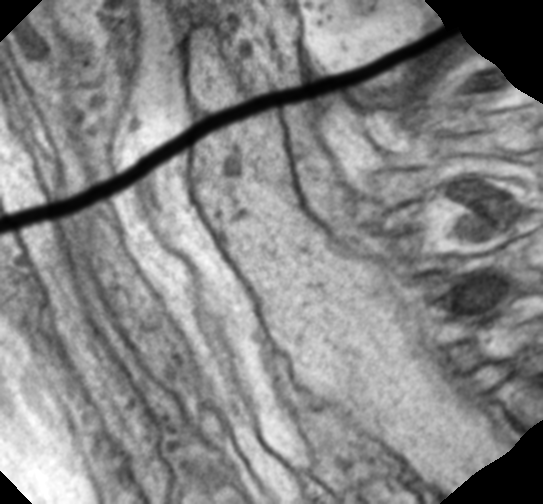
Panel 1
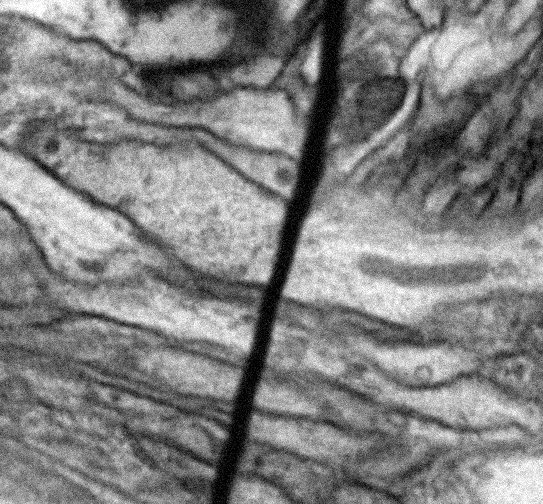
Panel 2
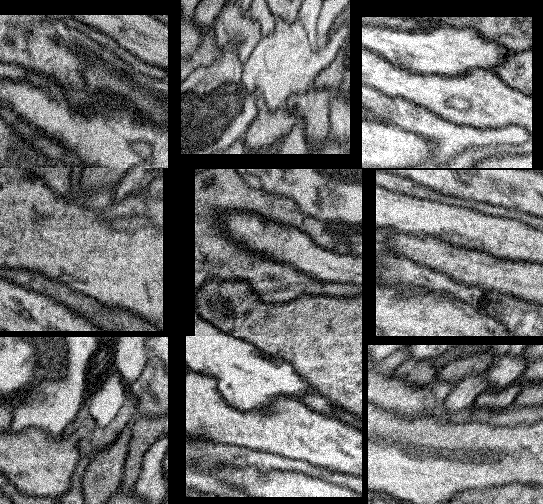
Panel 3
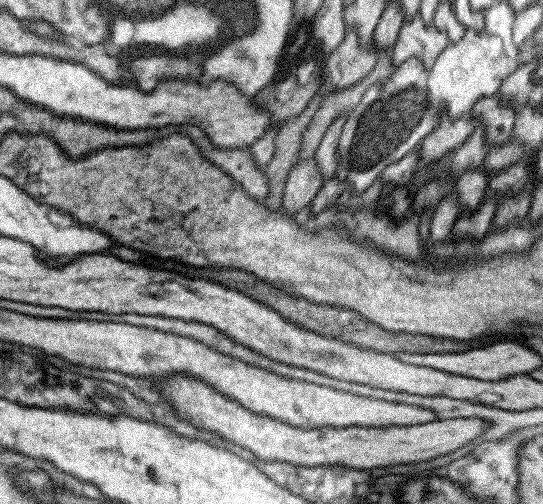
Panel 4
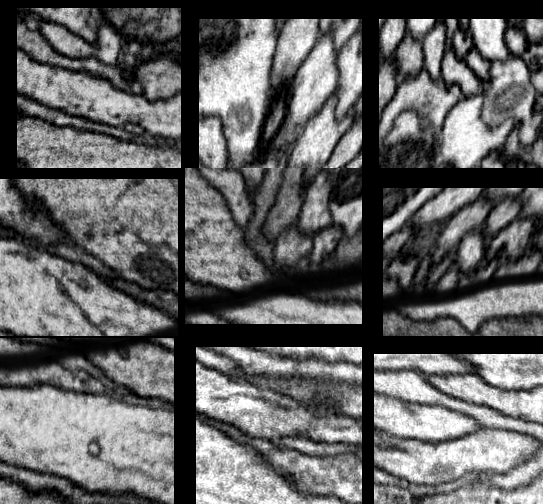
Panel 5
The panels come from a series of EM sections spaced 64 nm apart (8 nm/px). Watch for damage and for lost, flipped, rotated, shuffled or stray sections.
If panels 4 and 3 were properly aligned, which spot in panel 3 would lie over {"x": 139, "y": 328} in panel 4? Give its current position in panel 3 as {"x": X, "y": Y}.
{"x": 308, "y": 476}

